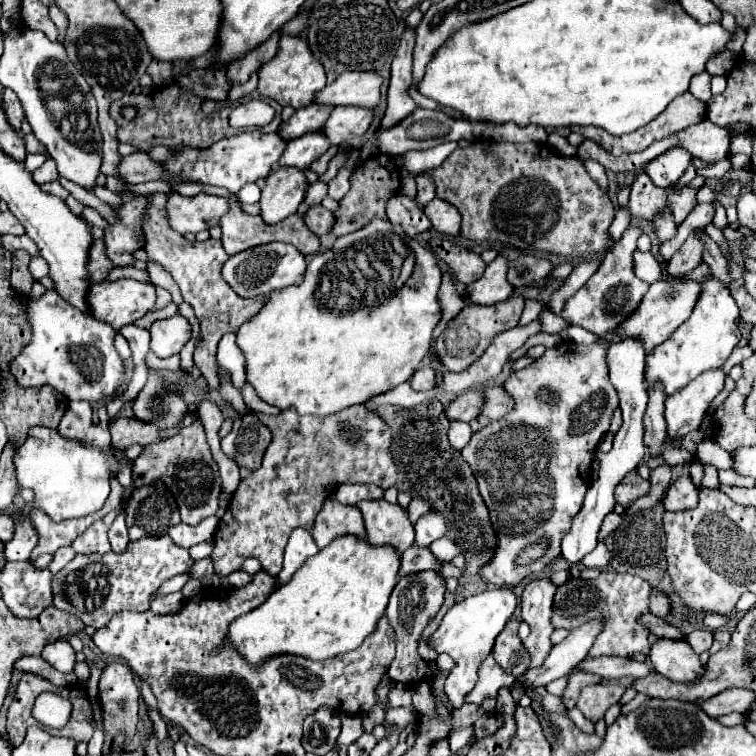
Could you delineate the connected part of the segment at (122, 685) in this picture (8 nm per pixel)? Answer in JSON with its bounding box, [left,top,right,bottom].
[100,663,140,743]

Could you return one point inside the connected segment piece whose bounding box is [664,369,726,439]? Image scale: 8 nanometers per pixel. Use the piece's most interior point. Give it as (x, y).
(684, 410)

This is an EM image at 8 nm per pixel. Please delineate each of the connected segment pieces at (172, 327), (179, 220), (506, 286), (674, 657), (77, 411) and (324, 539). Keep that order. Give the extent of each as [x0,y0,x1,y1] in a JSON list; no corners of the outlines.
[[150,315,192,357],[168,191,228,235],[466,255,512,305],[650,639,704,683],[58,401,110,451],[312,495,366,549]]

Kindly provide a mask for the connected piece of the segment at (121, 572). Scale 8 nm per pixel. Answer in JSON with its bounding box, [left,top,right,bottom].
[52,535,192,629]

